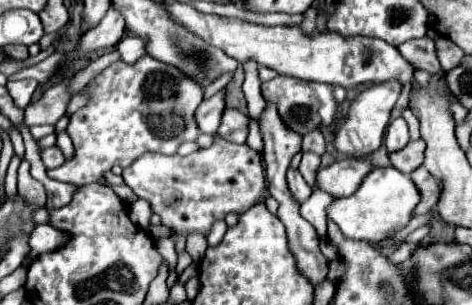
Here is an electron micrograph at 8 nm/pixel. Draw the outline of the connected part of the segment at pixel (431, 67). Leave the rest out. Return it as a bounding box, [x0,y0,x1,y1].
[398,38,440,74]

